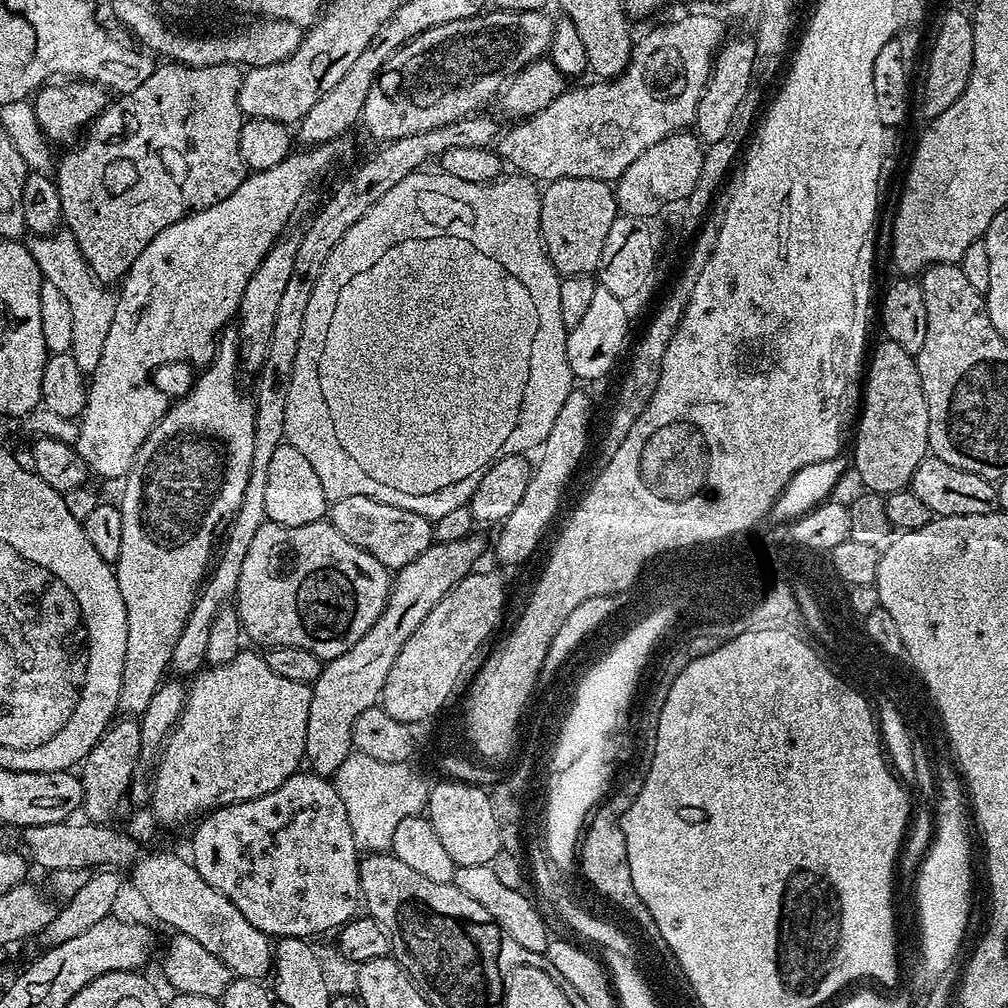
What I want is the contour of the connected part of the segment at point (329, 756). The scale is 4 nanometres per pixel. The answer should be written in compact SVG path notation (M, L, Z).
M473 534L462 538L458 542L446 542L445 544L433 543L425 552L418 554L414 562L410 562L405 568L399 569L395 573L391 589L388 594L388 601L374 626L346 654L338 654L338 658L327 661L324 668L318 674L318 678L312 684L312 697L310 698L310 718L306 722L306 746L304 754L306 764L316 775L325 778L335 777L338 766L346 762L348 753L353 751L352 747L352 727L362 714L362 710L377 707L382 690L386 686L386 674L390 674L390 666L394 666L394 658L398 658L398 650L406 646L406 638L418 630L418 625L442 598L451 592L453 586L467 576L469 572L477 567L480 555L484 552L484 540L479 534Z

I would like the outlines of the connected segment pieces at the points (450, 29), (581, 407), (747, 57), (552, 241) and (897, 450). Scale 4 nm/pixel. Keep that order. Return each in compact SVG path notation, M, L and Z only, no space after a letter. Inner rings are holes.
M491 11L439 24L409 40L406 52L428 56L428 64L408 64L404 72L381 72L366 98L362 128L379 142L389 142L471 117L483 104L497 99L509 78L547 53L553 22L547 11Z
M574 390L566 398L562 410L558 410L558 418L554 418L554 426L550 426L550 434L544 439L539 449L540 461L535 461L532 477L526 486L526 494L522 494L522 502L506 518L499 529L500 537L496 540L496 556L504 564L524 564L536 552L540 539L548 532L560 503L564 500L564 491L588 448L588 427L592 424L592 400L586 393Z
M751 35L740 36L737 40L725 39L714 56L714 63L700 95L696 111L695 135L699 136L701 145L707 146L719 142L729 129L730 120L734 118L739 104L747 96L752 84L752 60L755 57L755 42Z
M563 176L543 185L540 192L540 240L561 277L586 276L599 269L602 245L617 215L616 194L609 181Z
M885 339L884 344L880 344L876 348L876 353L872 356L872 365L868 368L868 389L864 392L864 413L860 416L860 433L856 436L856 462L854 458L854 472L860 475L860 480L865 485L867 491L887 494L889 492L898 492L907 489L912 483L912 475L917 466L922 463L929 455L928 450L928 407L926 406L926 398L922 390L922 382L918 378L918 370L916 369L916 361L912 355L906 350L902 350L902 346L898 346L893 340Z

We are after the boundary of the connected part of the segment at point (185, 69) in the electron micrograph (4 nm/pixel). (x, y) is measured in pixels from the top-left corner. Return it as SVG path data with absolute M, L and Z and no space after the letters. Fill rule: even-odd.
M164 62L161 65L161 68L159 65L151 76L141 80L134 91L127 93L121 99L124 100L121 104L113 103L106 108L104 115L95 121L94 127L91 129L91 132L93 131L92 137L88 141L86 141L87 139L83 141L83 144L85 143L84 148L76 146L71 150L65 151L68 153L61 160L59 157L58 163L54 168L55 182L60 189L60 197L62 198L63 223L66 225L67 231L76 239L81 254L87 260L87 264L90 265L95 276L105 284L121 281L127 275L130 266L137 260L138 254L142 254L142 250L146 250L148 243L158 234L162 234L162 230L166 230L166 226L178 222L186 214L191 214L199 209L209 208L212 204L222 202L227 196L234 194L234 190L238 190L238 186L242 186L246 175L246 165L238 144L238 138L242 134L242 126L246 119L244 113L240 110L241 69L234 64L198 66L197 68L194 66L182 66L175 62ZM164 152L176 152L176 168L180 171L180 184L176 181L176 176L172 173L171 166L164 161Z

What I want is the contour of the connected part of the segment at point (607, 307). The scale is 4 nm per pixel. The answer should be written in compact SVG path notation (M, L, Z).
M598 286L586 315L578 321L578 326L568 329L566 358L577 381L600 380L615 366L628 336L628 312L624 308L627 308L625 301L614 298L610 290Z

